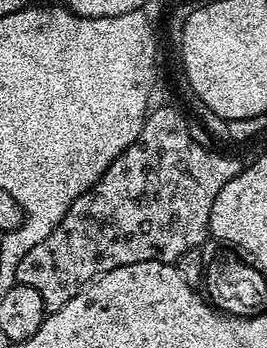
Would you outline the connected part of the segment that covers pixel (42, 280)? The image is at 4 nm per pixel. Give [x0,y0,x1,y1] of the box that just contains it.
[16,107,242,313]

